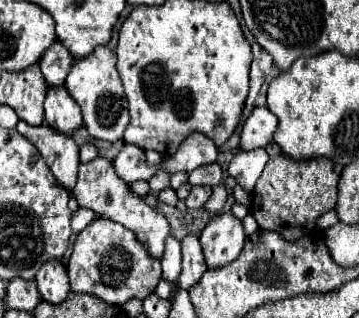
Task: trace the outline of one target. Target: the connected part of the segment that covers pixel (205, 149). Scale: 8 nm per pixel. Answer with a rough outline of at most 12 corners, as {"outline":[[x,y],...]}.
{"outline":[[191,133],[173,157],[159,167],[169,173],[193,171],[215,163],[217,145]]}

